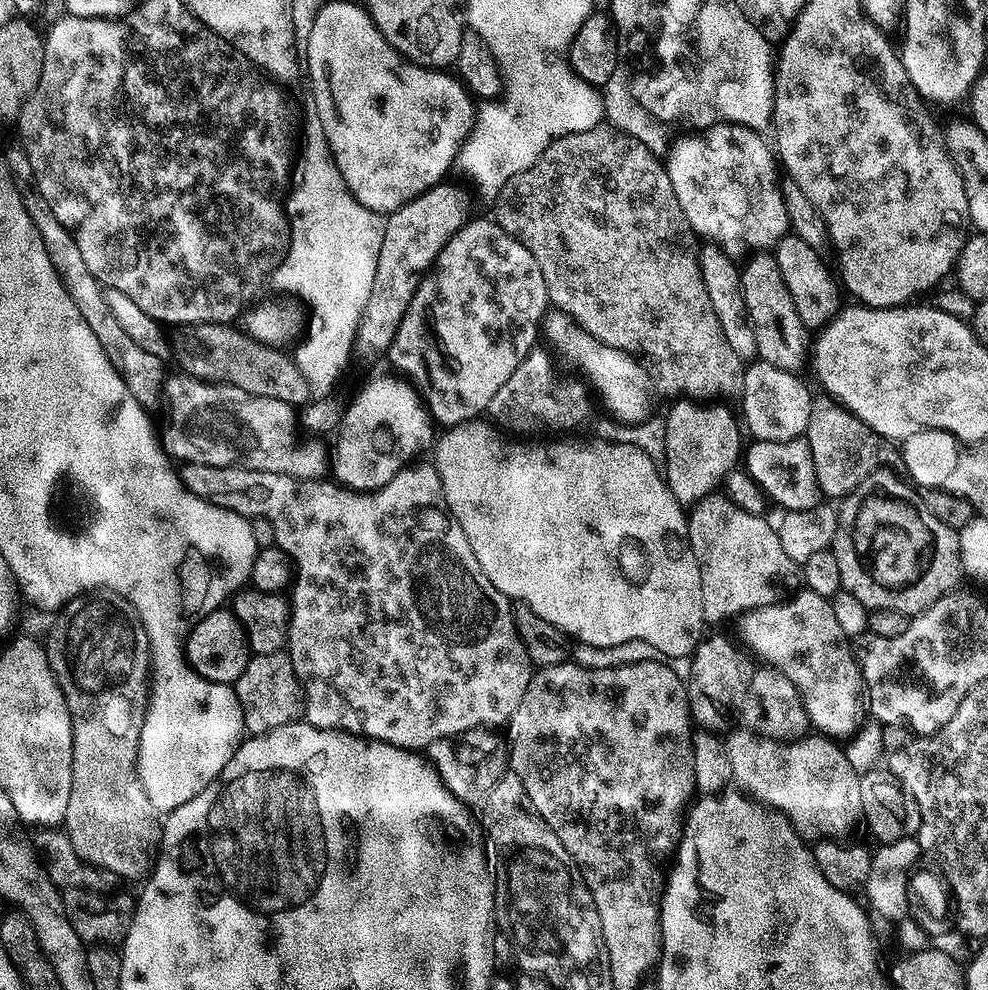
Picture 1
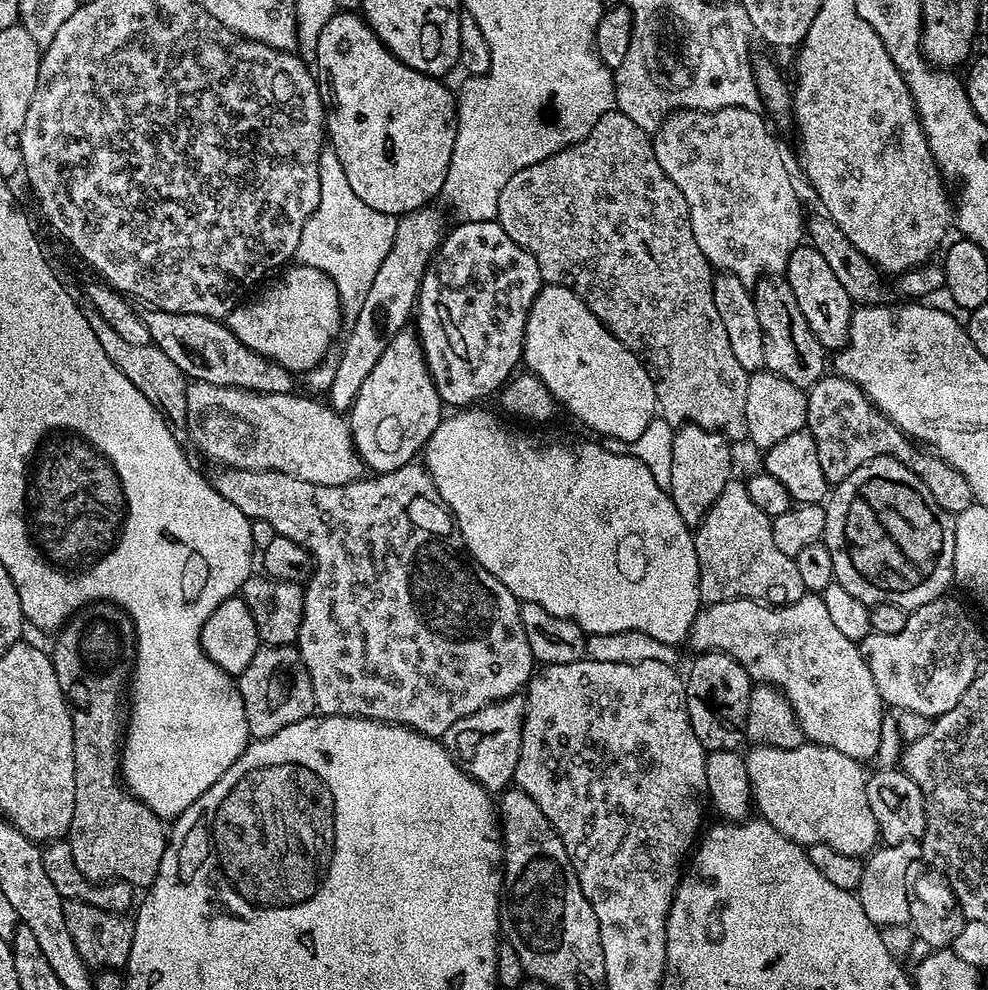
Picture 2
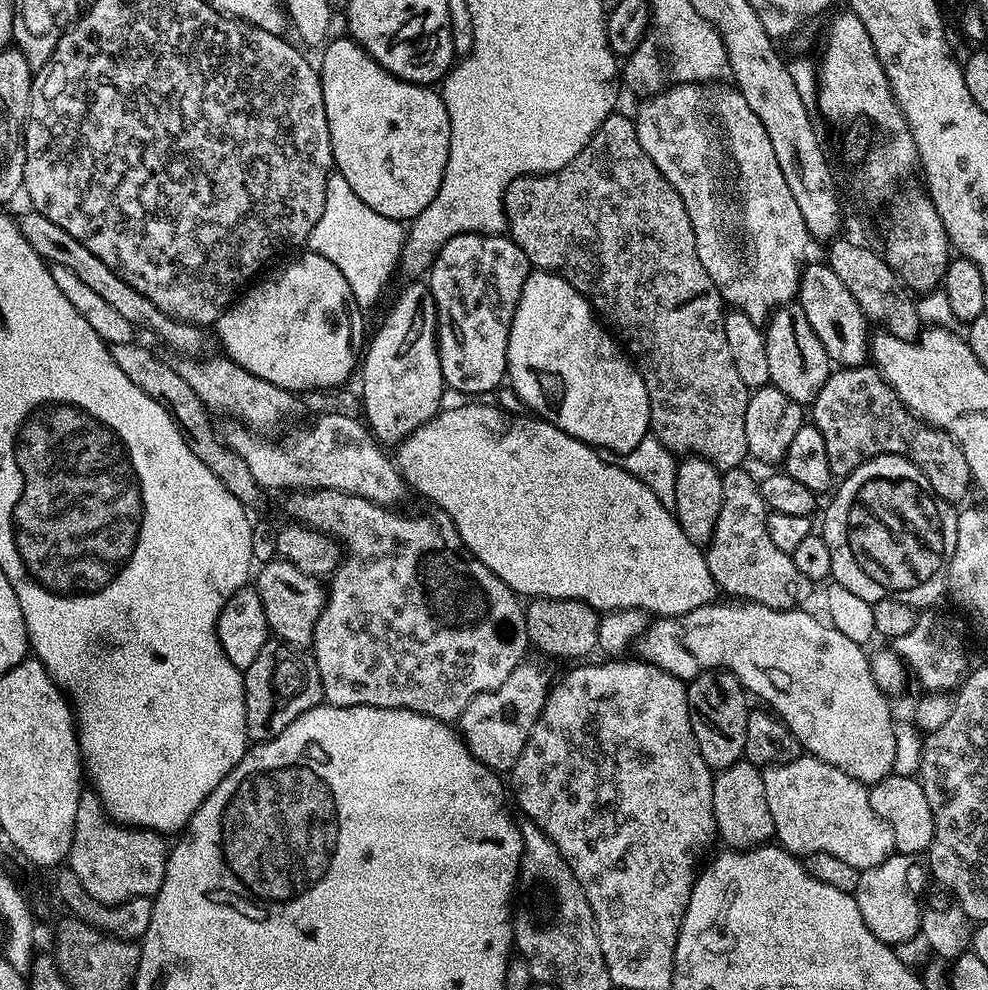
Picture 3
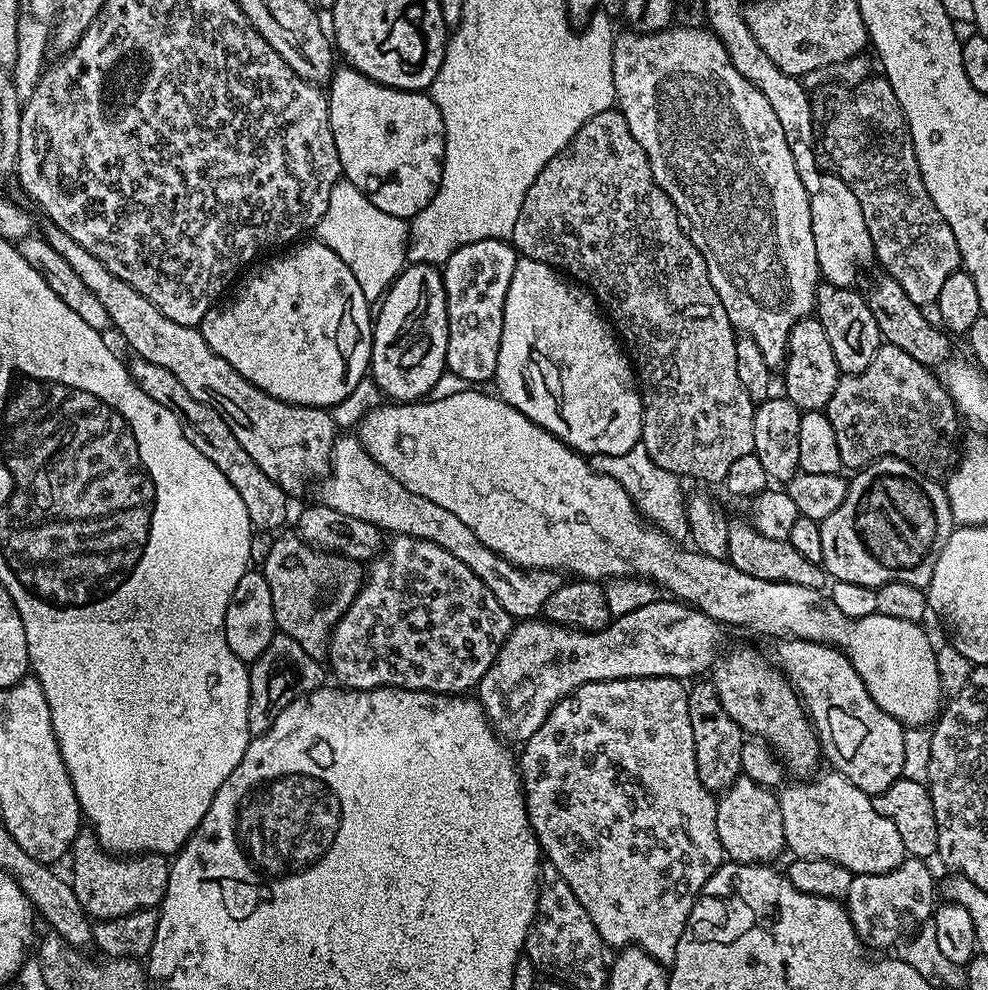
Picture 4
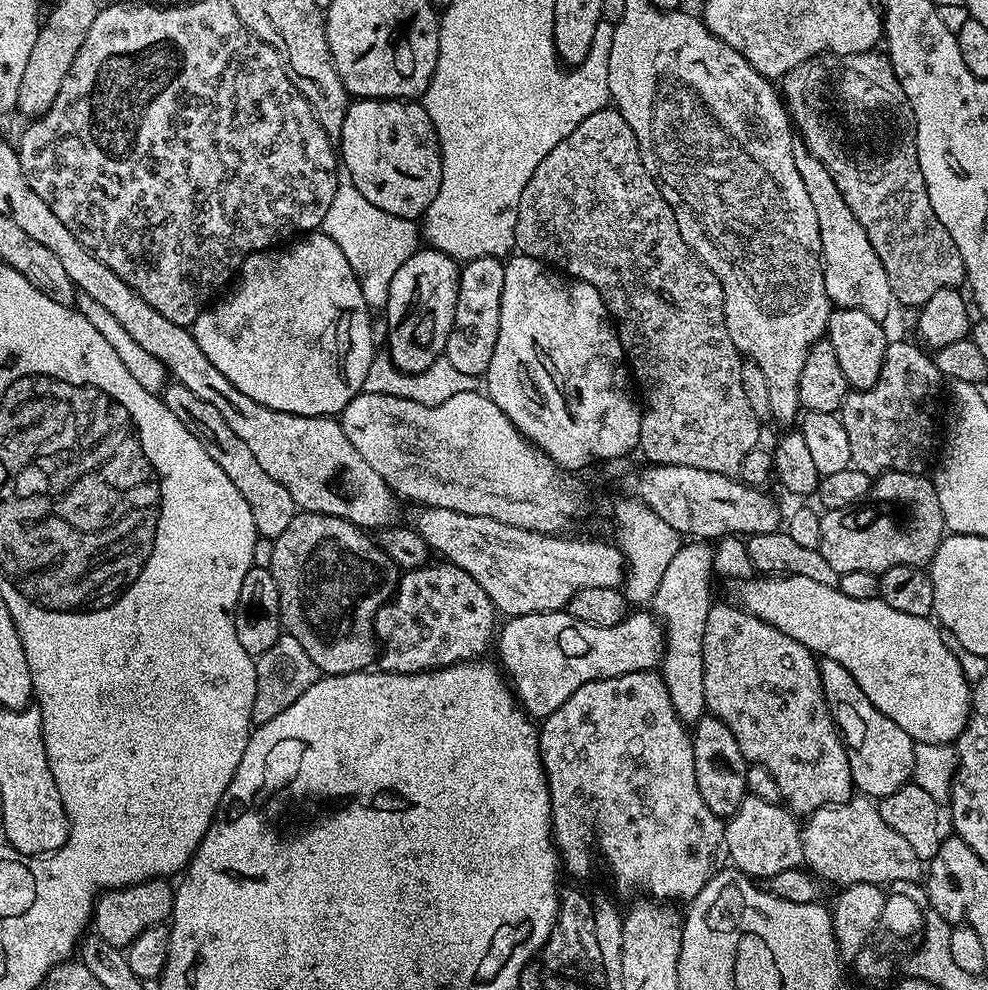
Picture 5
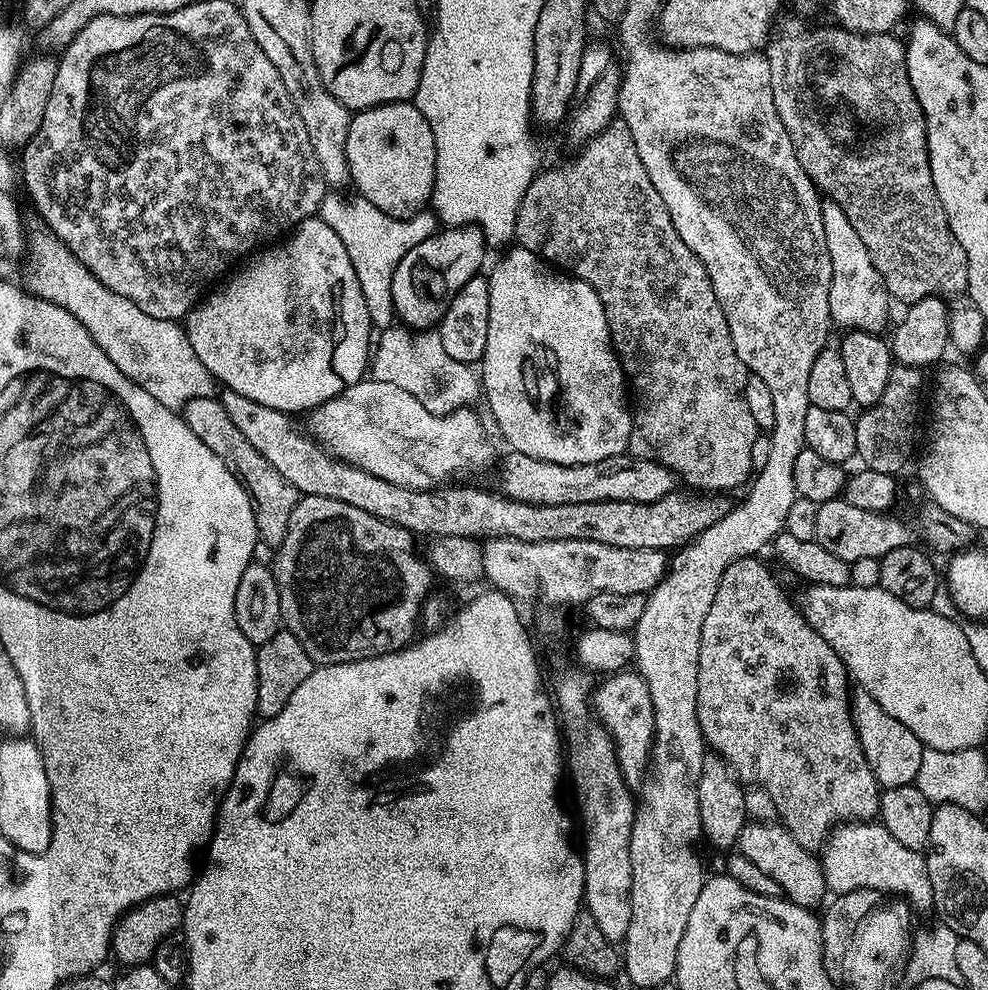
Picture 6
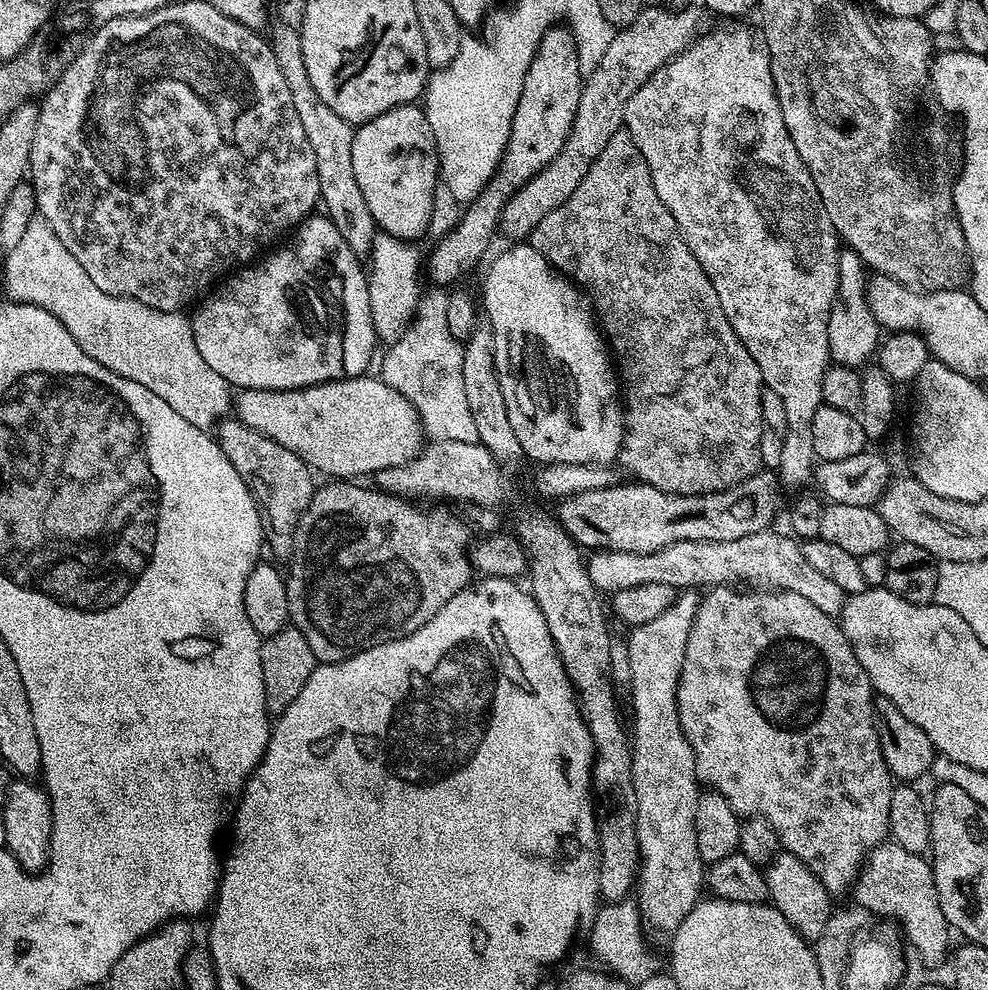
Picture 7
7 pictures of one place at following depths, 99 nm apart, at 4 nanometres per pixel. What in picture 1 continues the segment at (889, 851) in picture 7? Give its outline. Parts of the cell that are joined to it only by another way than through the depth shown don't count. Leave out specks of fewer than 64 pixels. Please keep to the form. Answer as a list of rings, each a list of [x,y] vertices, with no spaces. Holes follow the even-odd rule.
[[[743,727],[726,736],[724,745],[730,758],[732,780],[740,783],[737,785],[745,793],[786,813],[796,831],[812,842],[843,837],[843,832],[861,823],[861,775],[850,766],[845,749],[835,739],[809,734],[785,742]]]

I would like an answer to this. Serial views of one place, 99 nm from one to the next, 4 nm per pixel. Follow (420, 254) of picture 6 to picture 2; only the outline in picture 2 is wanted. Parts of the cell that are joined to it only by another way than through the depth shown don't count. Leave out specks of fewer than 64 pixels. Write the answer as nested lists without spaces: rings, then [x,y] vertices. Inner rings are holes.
[[[412,330],[400,331],[378,358],[352,404],[350,423],[356,453],[376,474],[393,472],[413,463],[440,425],[440,408],[442,401],[432,375],[428,373],[419,335]]]

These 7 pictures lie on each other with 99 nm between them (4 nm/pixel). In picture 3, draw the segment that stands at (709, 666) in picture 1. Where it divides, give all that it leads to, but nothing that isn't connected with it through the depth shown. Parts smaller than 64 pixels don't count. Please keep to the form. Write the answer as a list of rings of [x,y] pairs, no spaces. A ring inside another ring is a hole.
[[[713,670],[693,678],[687,689],[694,738],[709,768],[723,770],[732,764],[741,763],[746,746],[750,696],[740,680],[732,672]]]

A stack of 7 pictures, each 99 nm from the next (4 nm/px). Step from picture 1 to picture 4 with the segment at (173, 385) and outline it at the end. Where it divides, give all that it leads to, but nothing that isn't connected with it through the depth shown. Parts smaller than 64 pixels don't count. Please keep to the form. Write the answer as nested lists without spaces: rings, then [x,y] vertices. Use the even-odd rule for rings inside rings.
[[[337,435],[332,443],[328,475],[319,484],[318,500],[324,507],[362,518],[385,533],[422,538],[426,542],[434,542],[434,546],[442,546],[442,550],[450,550],[458,562],[466,562],[466,566],[470,566],[470,570],[474,570],[474,574],[478,574],[478,578],[490,586],[490,594],[494,594],[494,598],[498,598],[498,602],[502,602],[502,606],[517,621],[539,617],[543,613],[544,603],[561,586],[559,571],[529,570],[511,564],[480,542],[478,534],[474,534],[474,530],[470,530],[470,526],[466,526],[466,522],[461,522],[455,514],[450,514],[450,510],[430,502],[430,498],[422,498],[422,494],[406,490],[406,486],[402,486],[394,474],[386,471],[364,449],[359,435]]]

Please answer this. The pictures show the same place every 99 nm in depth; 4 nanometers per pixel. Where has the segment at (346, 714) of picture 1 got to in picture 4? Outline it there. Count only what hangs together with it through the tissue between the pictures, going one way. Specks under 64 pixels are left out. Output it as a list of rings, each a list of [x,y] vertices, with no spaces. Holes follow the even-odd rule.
[[[396,536],[393,541],[371,561],[360,593],[332,631],[326,660],[332,663],[335,683],[353,692],[405,688],[415,692],[464,694],[475,689],[498,658],[514,627],[514,617],[490,594],[490,586],[466,562],[458,562],[450,550],[413,536]]]

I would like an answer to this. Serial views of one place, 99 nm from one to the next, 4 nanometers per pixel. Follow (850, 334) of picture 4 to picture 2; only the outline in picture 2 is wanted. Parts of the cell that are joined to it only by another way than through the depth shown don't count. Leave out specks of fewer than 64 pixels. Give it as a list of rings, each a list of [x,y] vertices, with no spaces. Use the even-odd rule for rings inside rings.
[[[810,246],[796,248],[790,254],[788,267],[786,269],[786,279],[790,290],[794,290],[794,298],[798,298],[798,310],[802,310],[802,318],[806,318],[806,326],[814,330],[814,338],[826,350],[839,350],[848,342],[848,331],[854,311],[854,302],[850,294],[846,294],[846,289],[842,287],[842,282],[838,282],[834,270]]]

